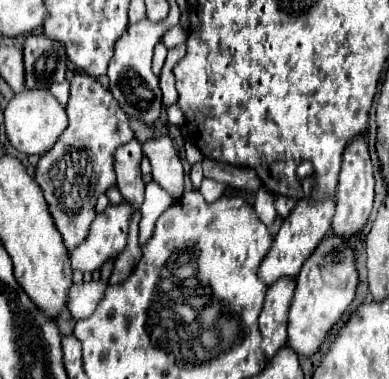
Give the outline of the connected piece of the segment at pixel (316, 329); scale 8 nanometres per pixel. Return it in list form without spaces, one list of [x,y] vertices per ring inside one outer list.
[[[326,236],[318,244],[316,252],[312,252],[312,256],[304,262],[304,268],[296,278],[296,292],[288,316],[288,346],[300,356],[312,356],[318,352],[354,300],[356,286],[358,274],[352,248],[342,238]]]

